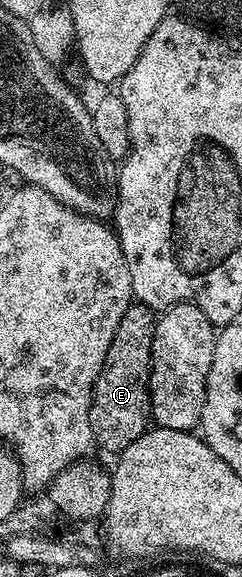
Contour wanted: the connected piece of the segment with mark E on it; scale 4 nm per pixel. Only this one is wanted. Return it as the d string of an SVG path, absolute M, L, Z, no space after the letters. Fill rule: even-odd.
M133 304L126 308L126 312L122 312L118 332L114 332L114 340L110 340L110 352L106 352L102 372L98 372L98 380L92 389L92 441L111 456L119 456L150 426L152 405L148 377L152 367L152 341L157 317L157 311L143 304Z

